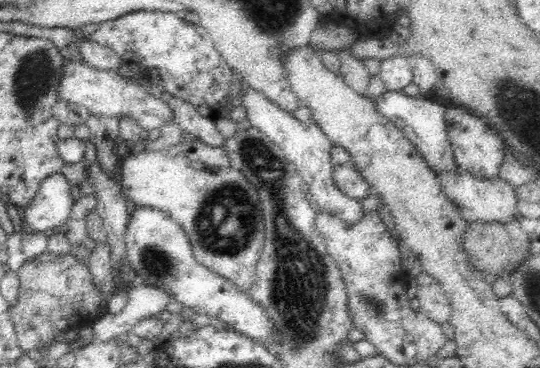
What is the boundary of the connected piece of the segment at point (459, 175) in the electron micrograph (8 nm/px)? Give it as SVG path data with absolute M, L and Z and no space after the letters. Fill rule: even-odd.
M460 168L456 172L442 172L442 174L435 174L435 176L442 191L446 193L450 202L457 207L464 221L506 224L513 219L522 219L516 207L516 189L500 177L478 178L475 174L464 172Z

